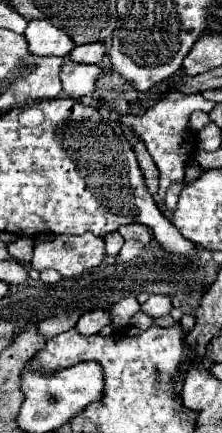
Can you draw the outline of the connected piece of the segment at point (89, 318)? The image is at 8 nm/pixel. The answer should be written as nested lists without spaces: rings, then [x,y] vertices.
[[[94,309],[94,311],[88,311],[80,317],[80,321],[76,323],[76,331],[80,335],[94,335],[104,325],[110,325],[110,313],[104,309]]]

